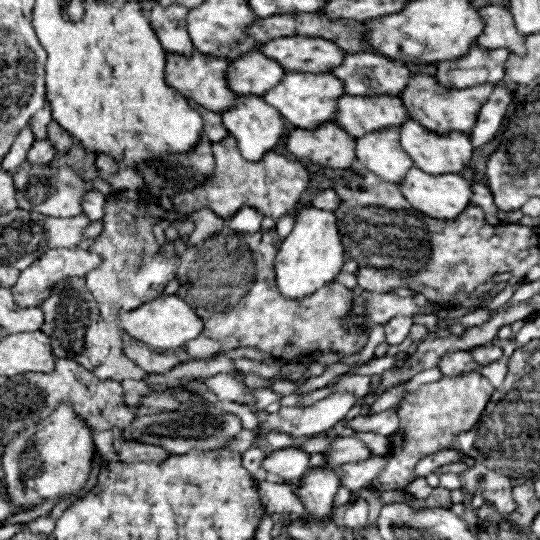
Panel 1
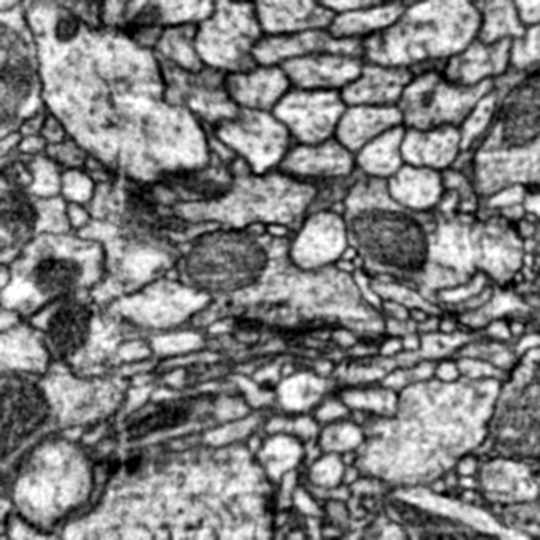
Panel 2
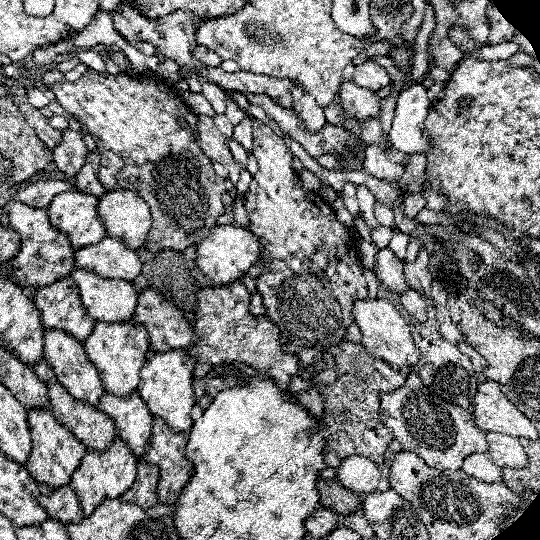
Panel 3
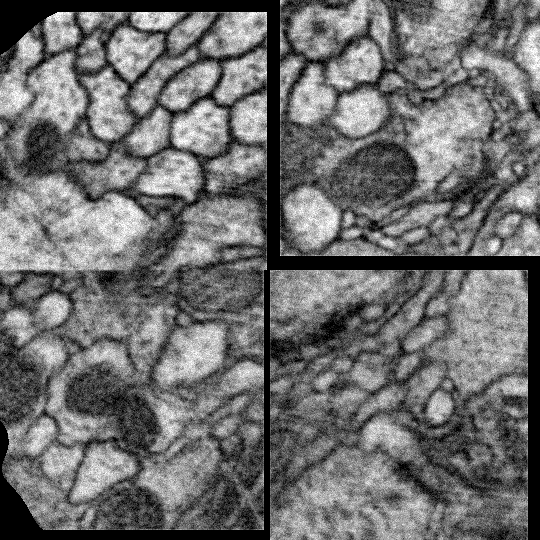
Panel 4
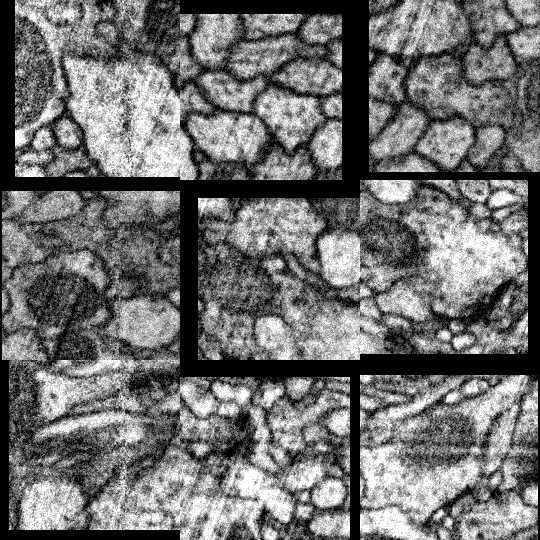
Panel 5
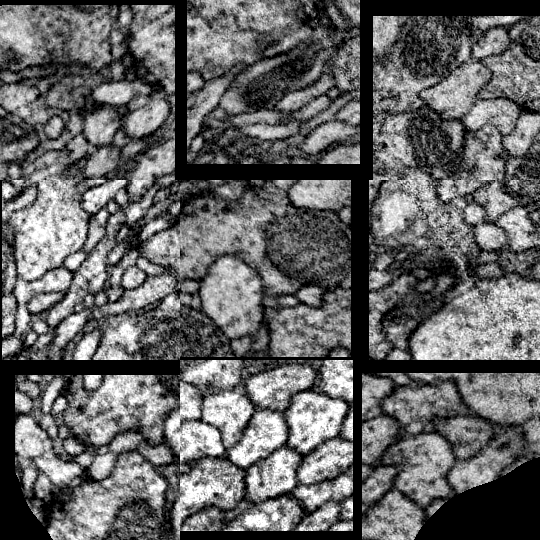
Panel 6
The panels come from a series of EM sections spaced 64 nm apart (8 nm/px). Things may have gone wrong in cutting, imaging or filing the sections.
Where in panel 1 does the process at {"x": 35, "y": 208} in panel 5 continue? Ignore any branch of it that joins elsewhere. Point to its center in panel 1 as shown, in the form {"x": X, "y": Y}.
{"x": 92, "y": 203}

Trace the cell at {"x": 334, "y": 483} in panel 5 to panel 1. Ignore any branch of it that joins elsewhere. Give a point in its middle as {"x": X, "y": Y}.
{"x": 317, "y": 487}

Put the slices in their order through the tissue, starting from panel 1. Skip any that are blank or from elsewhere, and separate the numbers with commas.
1, 6, 2, 4, 3, 5

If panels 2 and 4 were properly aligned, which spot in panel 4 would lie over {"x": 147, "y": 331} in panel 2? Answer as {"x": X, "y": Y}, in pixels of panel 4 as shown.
{"x": 201, "y": 382}

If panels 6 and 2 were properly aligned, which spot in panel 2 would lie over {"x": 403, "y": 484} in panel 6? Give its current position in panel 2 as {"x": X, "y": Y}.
{"x": 255, "y": 32}

